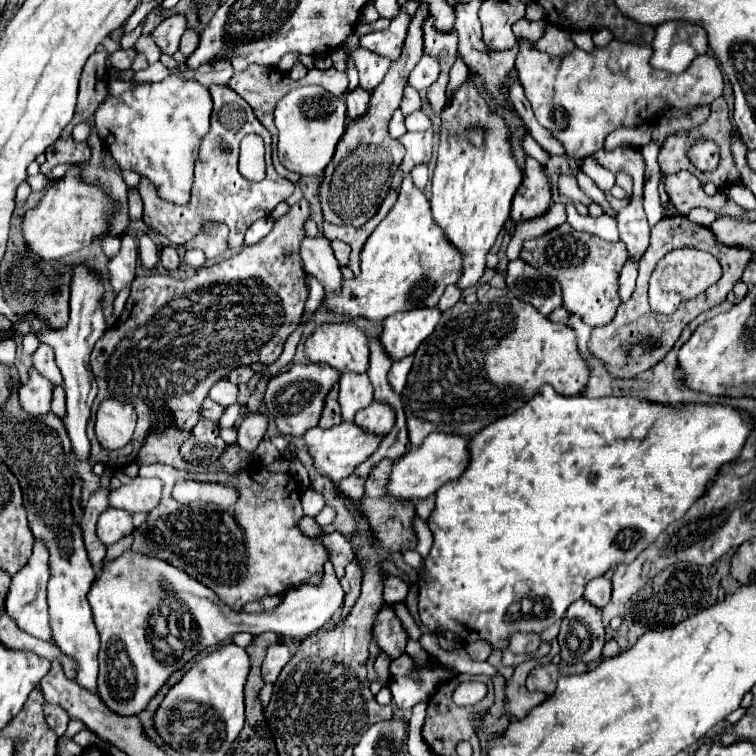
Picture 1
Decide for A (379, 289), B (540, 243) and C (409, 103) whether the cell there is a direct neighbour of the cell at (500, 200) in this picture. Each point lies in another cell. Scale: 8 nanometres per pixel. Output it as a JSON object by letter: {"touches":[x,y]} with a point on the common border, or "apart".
{"A":{"touches":[447,239]},"B":"apart","C":"apart"}

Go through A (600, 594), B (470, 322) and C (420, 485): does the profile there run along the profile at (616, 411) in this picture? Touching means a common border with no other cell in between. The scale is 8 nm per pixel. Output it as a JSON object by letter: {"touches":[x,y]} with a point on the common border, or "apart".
{"A":{"touches":[589,582]},"B":{"touches":[525,402]},"C":{"touches":[463,470]}}

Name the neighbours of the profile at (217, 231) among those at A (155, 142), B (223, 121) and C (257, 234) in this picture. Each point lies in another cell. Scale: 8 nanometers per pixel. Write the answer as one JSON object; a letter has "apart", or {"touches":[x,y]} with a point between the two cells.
{"A":"apart","B":{"touches":[212,222]},"C":"apart"}

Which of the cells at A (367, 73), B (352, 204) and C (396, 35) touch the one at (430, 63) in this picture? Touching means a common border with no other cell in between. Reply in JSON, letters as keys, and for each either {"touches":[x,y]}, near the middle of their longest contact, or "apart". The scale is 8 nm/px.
{"A":"apart","B":{"touches":[413,68]},"C":"apart"}

